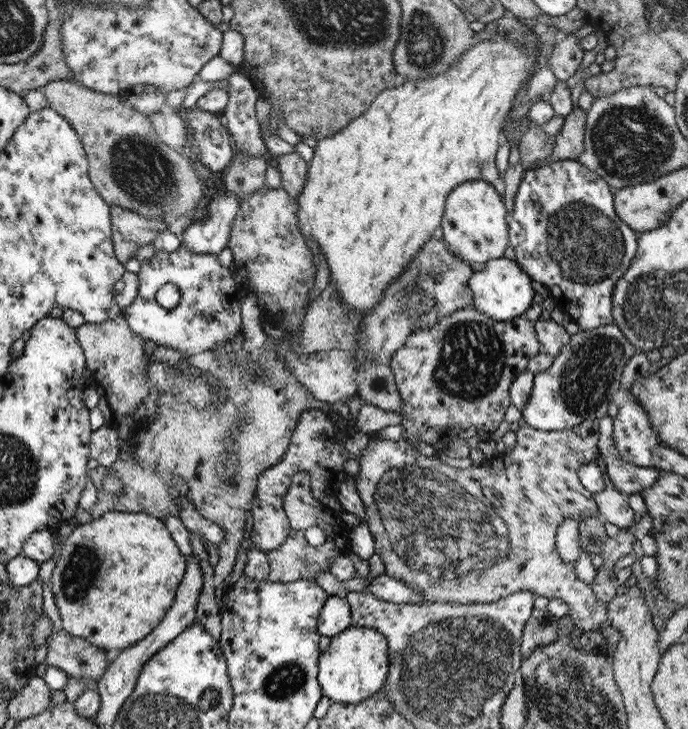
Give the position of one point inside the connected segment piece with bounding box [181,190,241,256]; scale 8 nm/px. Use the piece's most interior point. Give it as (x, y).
(211, 234)

